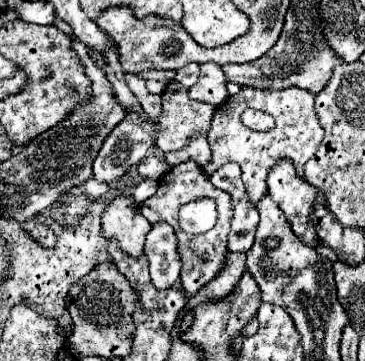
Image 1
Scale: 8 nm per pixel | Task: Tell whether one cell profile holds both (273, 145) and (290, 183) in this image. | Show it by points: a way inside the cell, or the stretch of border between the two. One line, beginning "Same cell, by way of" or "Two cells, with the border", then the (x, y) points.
Two cells, with the border (267, 195), (268, 174), (282, 160), (291, 161), (296, 174), (303, 178)

